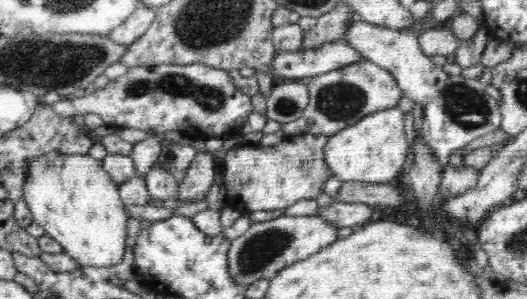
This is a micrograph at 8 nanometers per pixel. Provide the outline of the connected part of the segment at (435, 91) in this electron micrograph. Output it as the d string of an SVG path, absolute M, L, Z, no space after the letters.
M360 19L352 20L341 41L353 47L364 59L386 68L398 82L403 95L421 105L424 115L421 135L443 167L457 149L462 150L464 145L477 137L501 129L500 106L486 92L486 85L479 80L465 78L462 74L446 74L422 51L418 37L409 29L396 30Z

